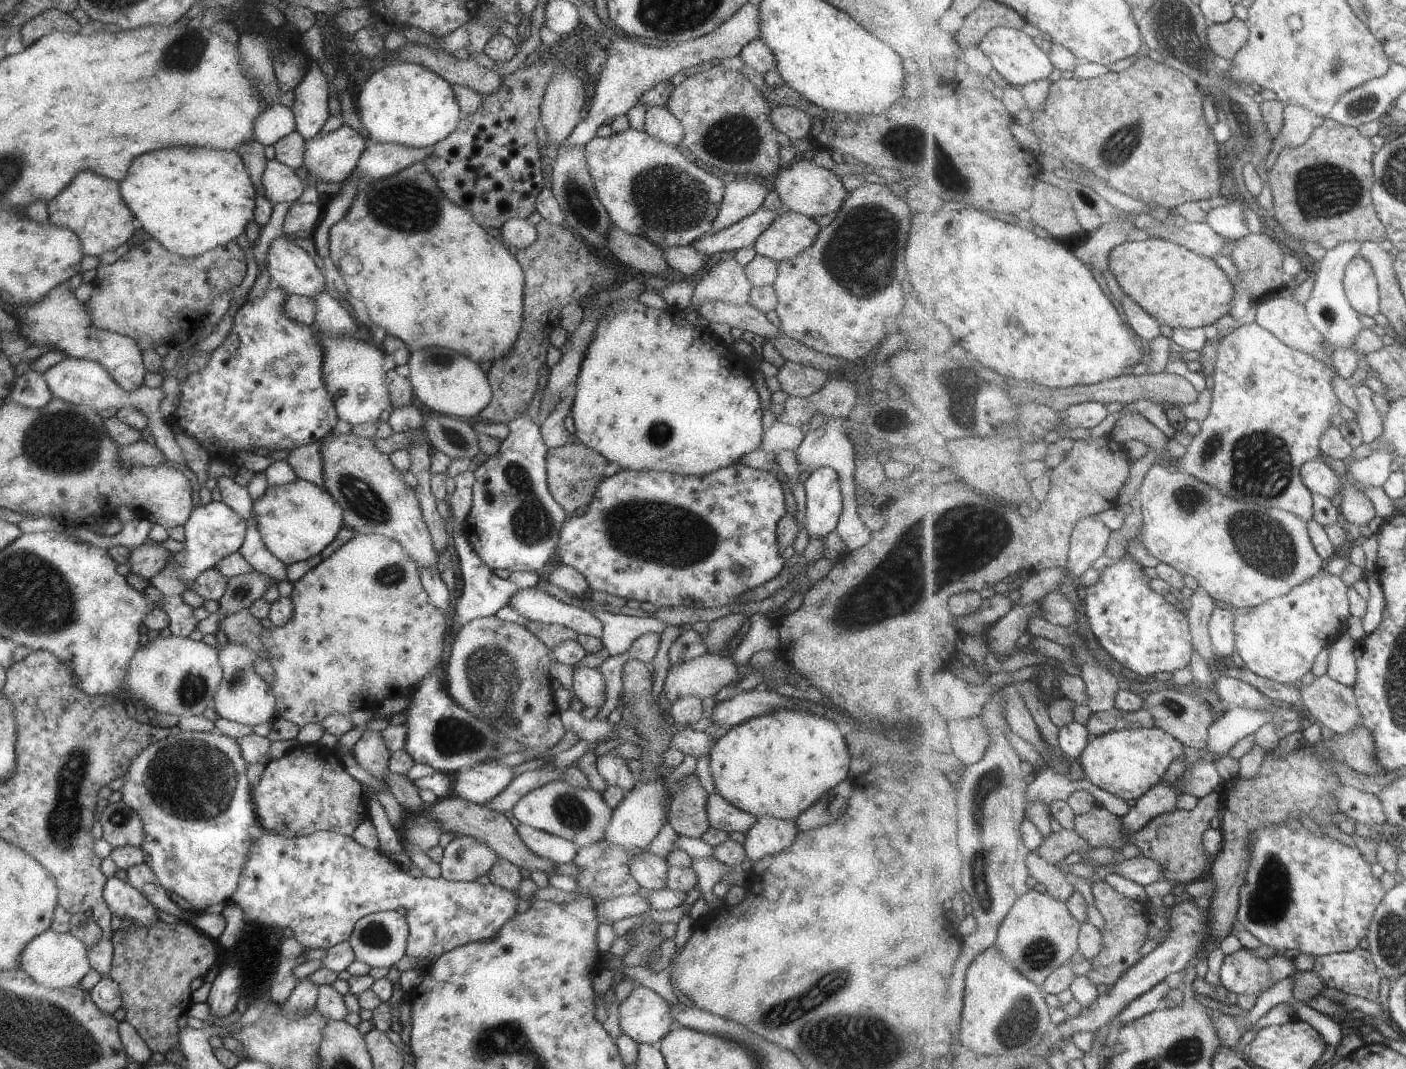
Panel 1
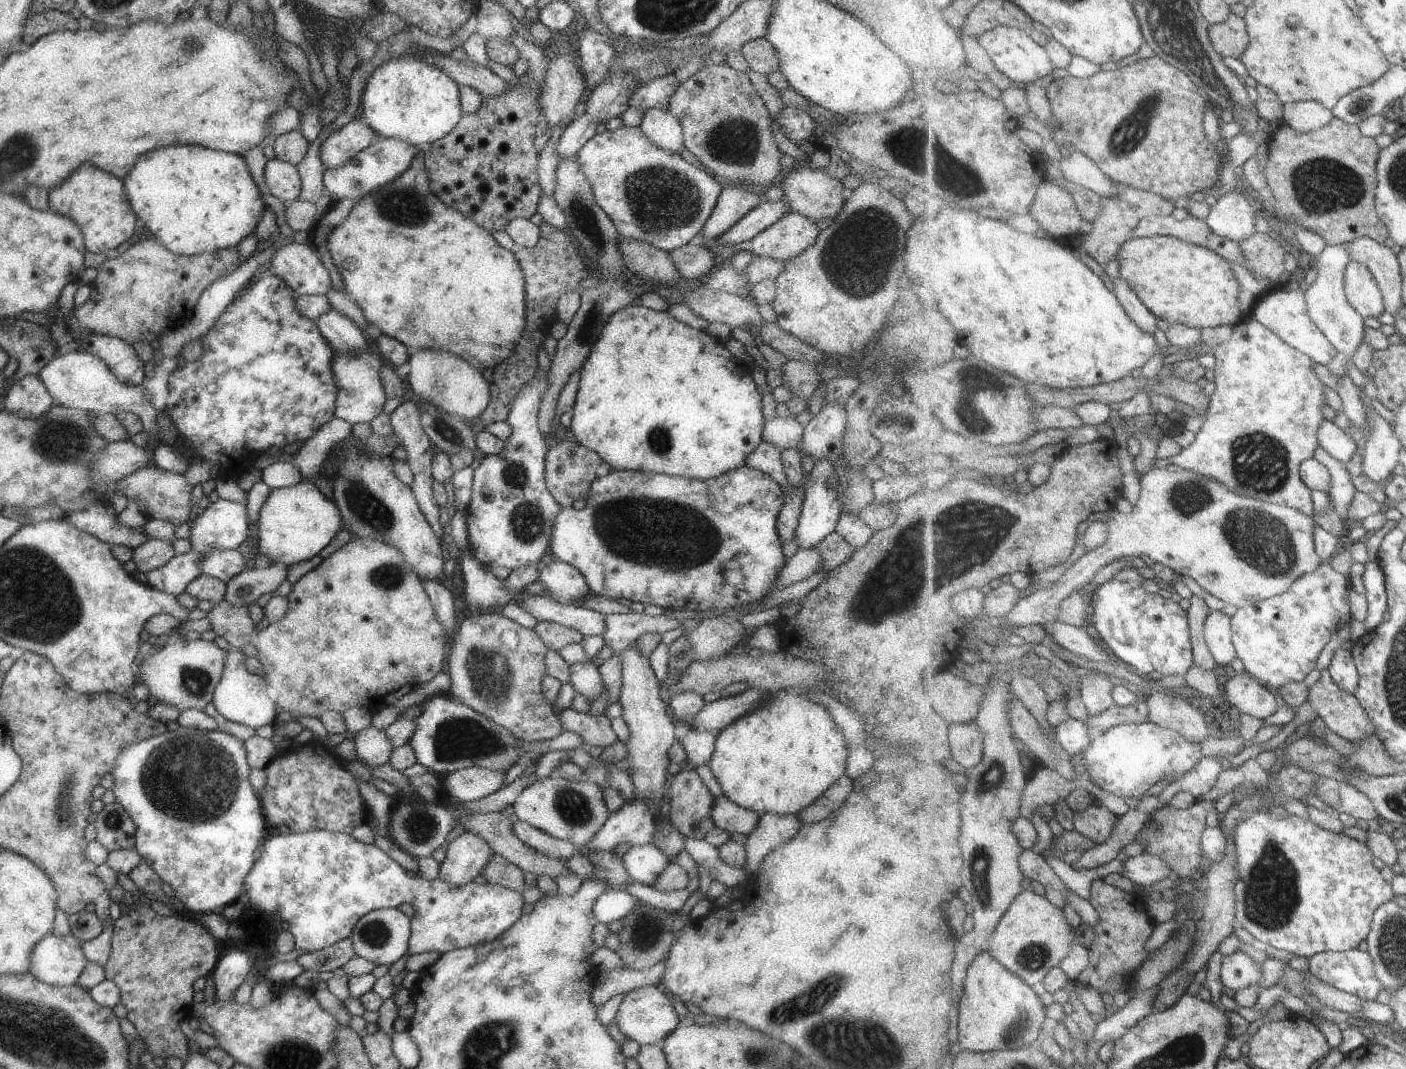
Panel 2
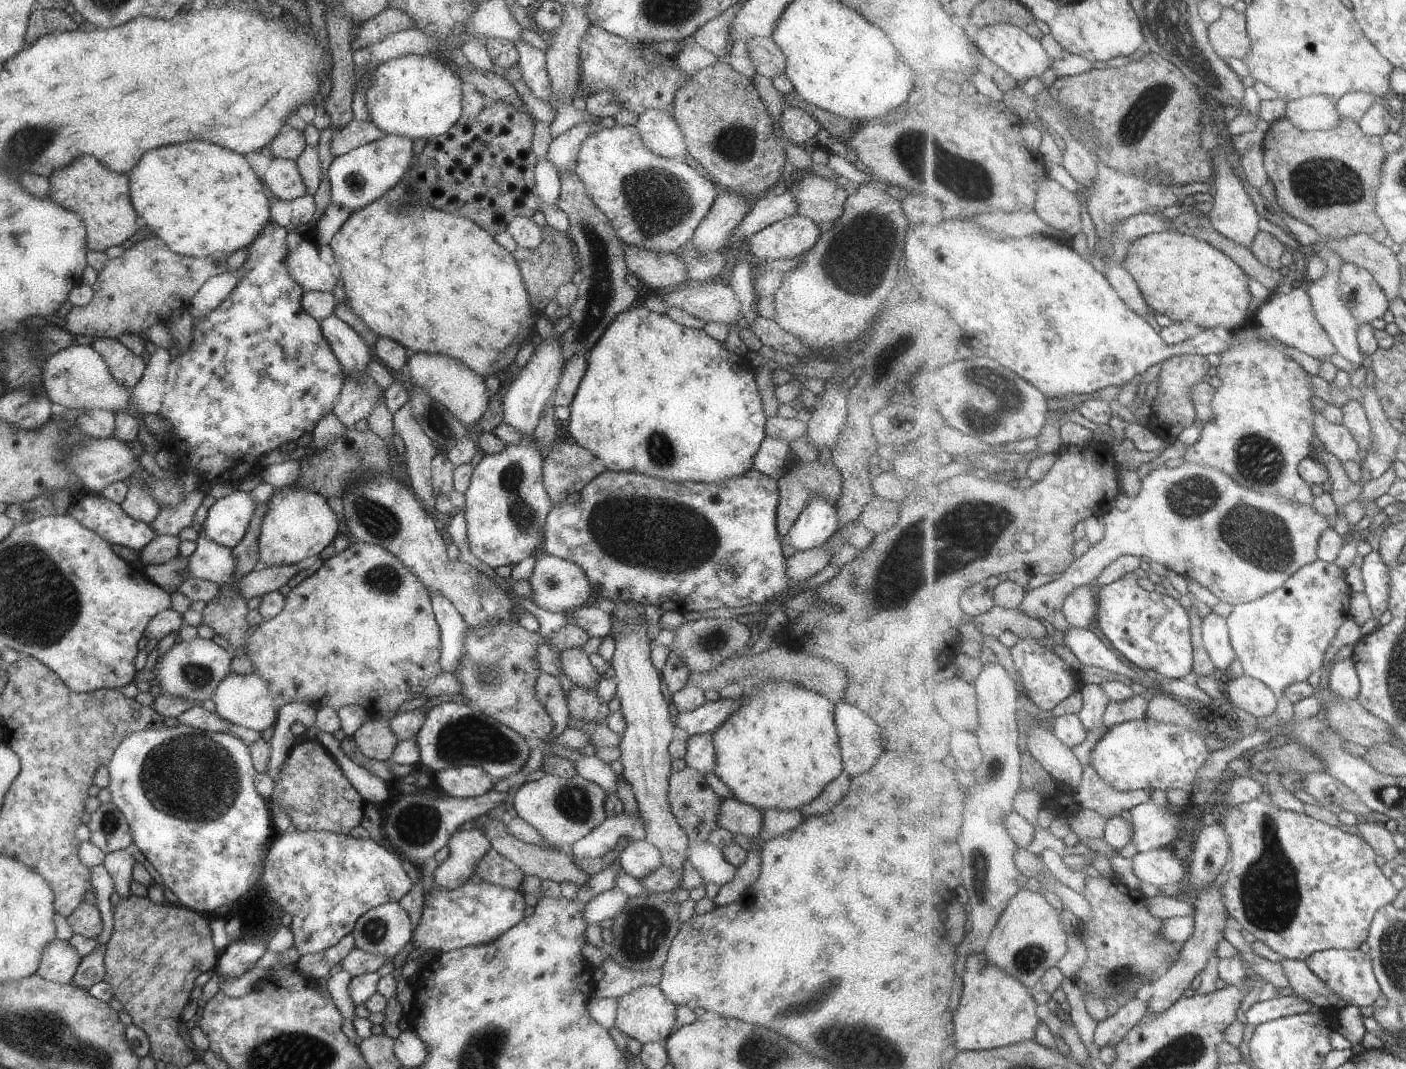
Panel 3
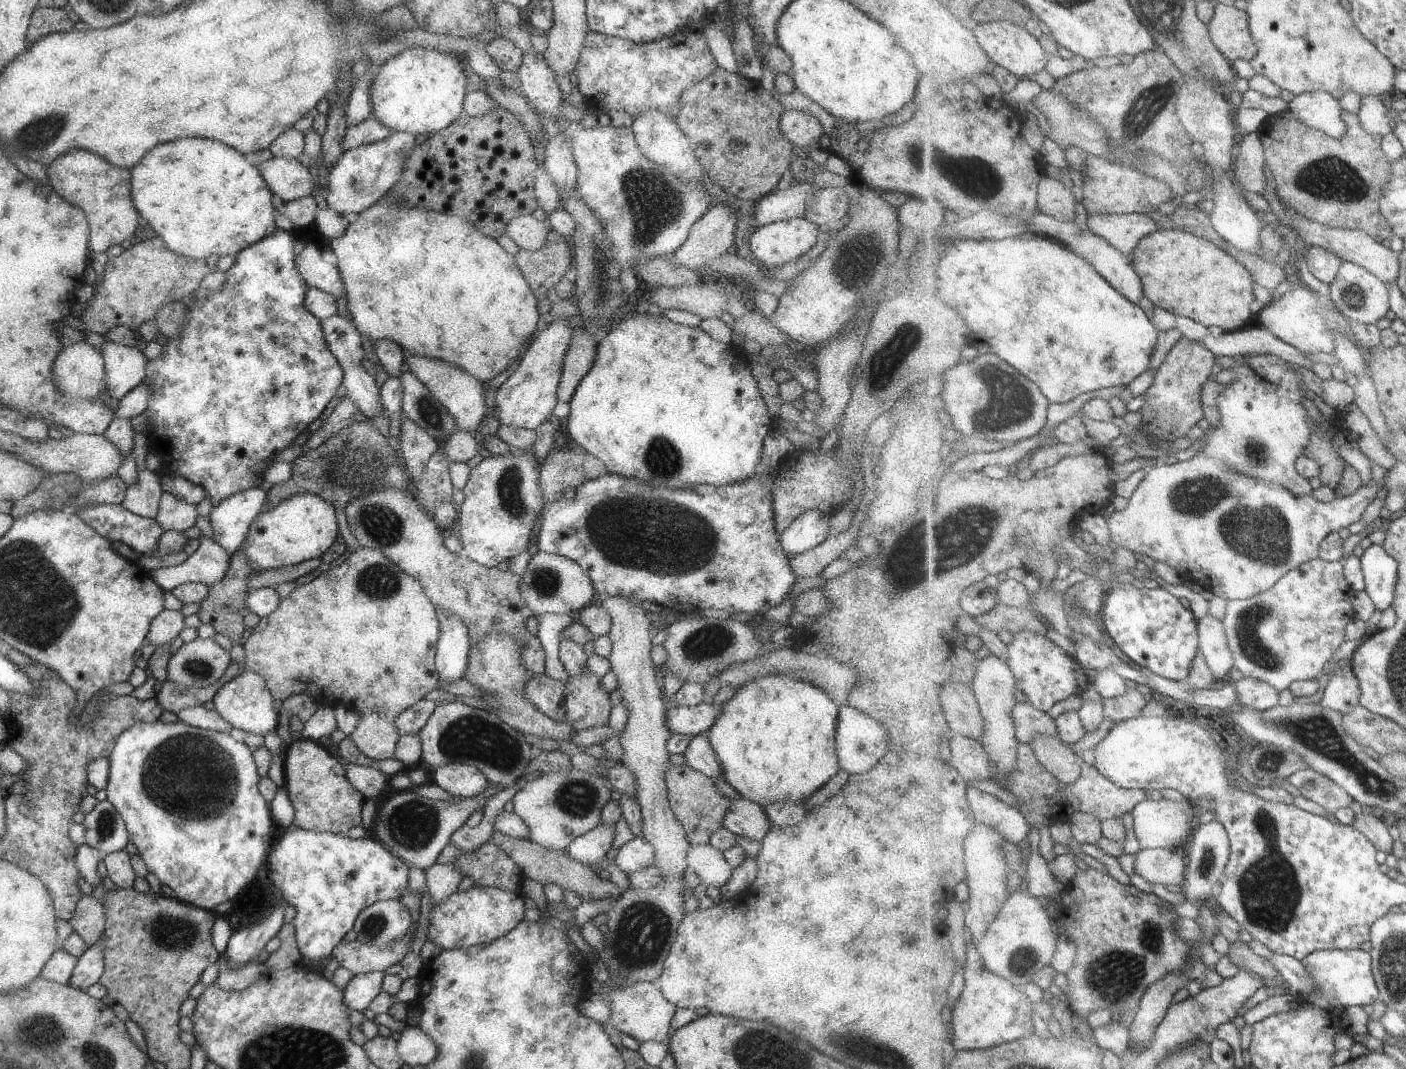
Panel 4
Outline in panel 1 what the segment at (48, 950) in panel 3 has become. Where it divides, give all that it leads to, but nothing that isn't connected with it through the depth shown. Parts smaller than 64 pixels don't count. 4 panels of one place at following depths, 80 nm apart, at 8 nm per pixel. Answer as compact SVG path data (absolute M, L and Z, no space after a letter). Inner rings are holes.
M47 928L30 940L19 953L18 968L30 976L37 984L48 989L61 989L79 984L90 969L84 944L71 933L53 932Z

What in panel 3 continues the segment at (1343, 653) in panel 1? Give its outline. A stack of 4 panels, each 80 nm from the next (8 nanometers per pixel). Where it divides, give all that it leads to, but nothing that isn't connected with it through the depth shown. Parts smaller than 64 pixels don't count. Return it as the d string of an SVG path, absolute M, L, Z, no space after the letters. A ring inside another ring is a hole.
M1351 658L1337 661L1331 666L1329 686L1336 697L1357 699L1361 690L1361 681Z

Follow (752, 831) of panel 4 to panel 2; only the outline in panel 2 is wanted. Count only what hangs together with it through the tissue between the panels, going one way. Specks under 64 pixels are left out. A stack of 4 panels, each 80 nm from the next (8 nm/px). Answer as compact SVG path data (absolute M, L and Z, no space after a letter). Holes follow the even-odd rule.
M725 795L714 797L709 816L718 829L728 833L740 832L747 836L757 824L759 814L732 803Z

